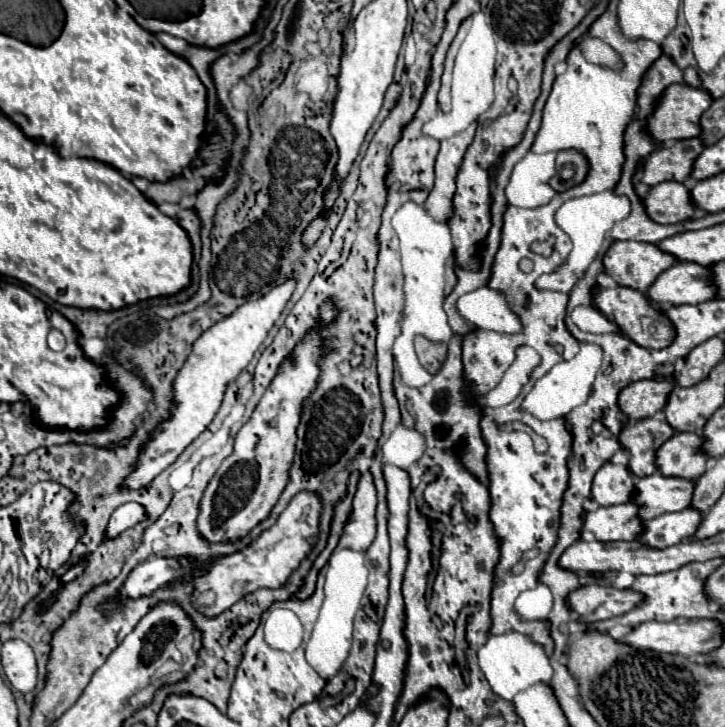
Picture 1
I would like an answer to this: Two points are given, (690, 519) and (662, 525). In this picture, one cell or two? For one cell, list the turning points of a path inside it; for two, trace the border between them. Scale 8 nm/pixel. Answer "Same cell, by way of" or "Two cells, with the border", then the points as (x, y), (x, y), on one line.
Same cell, by way of (674, 519)

